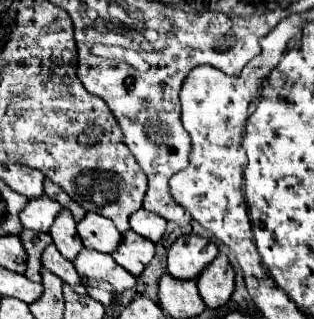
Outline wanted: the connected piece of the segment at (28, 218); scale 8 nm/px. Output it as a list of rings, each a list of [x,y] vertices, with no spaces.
[[[42,195],[38,199],[28,201],[28,205],[20,213],[20,221],[26,229],[46,233],[46,231],[50,231],[50,227],[52,227],[54,219],[58,217],[60,211],[62,211],[62,207],[56,201]]]

